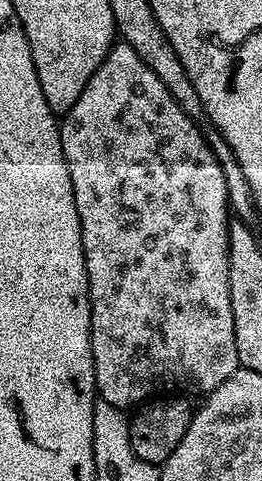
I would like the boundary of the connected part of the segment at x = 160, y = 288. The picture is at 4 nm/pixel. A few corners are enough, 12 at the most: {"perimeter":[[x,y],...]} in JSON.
{"perimeter":[[121,41],[60,119],[114,407],[240,367],[203,128]]}

